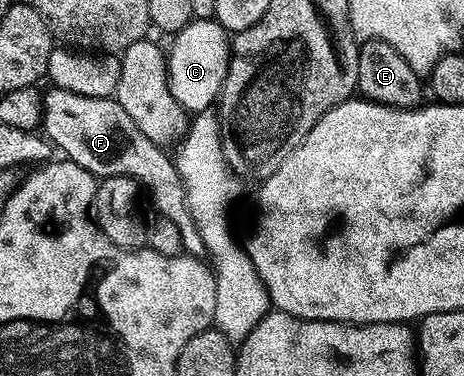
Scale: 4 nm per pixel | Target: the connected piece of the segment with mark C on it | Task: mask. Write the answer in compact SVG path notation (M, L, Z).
M193 18L184 29L173 32L171 39L174 40L165 56L168 89L172 97L188 113L211 110L218 102L218 94L222 92L224 77L228 73L231 36L215 18Z

